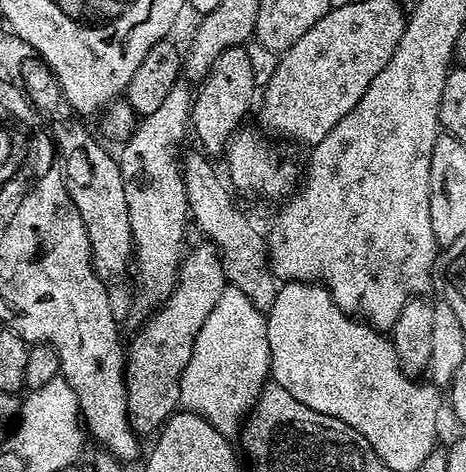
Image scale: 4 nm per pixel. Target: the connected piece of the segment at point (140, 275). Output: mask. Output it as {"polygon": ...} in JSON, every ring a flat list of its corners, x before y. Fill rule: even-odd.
{"polygon":[[180,78,169,90,165,103,154,114,144,116,138,121,135,133,122,145,123,153,118,153,117,156,121,178,125,182,125,206,129,206,129,226,133,230,135,243,133,276,135,272,135,280,139,283,139,297,135,304,141,311,148,311,147,313,158,309,170,298,171,291,175,288,175,280,179,276,179,265,183,263,185,255,183,239,187,236,189,209,179,147,182,146,183,139,189,136,192,99,192,85,186,79]]}

